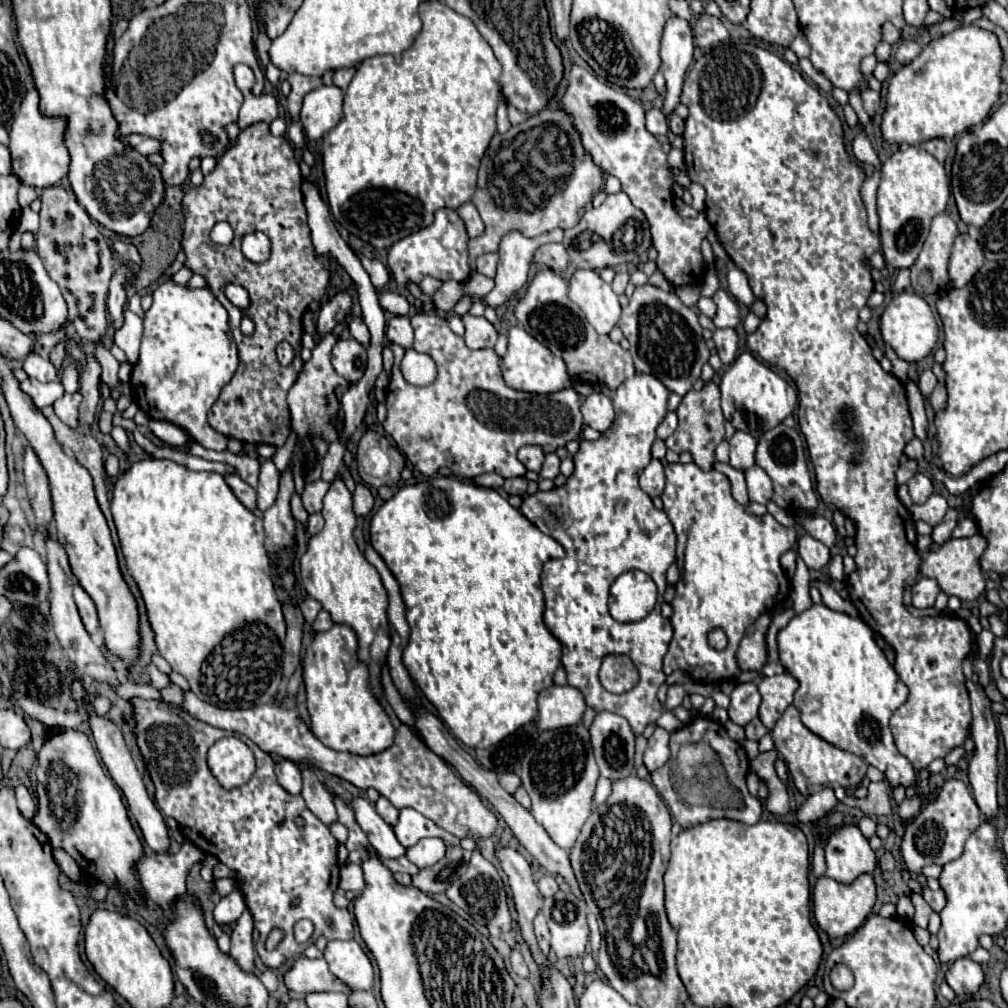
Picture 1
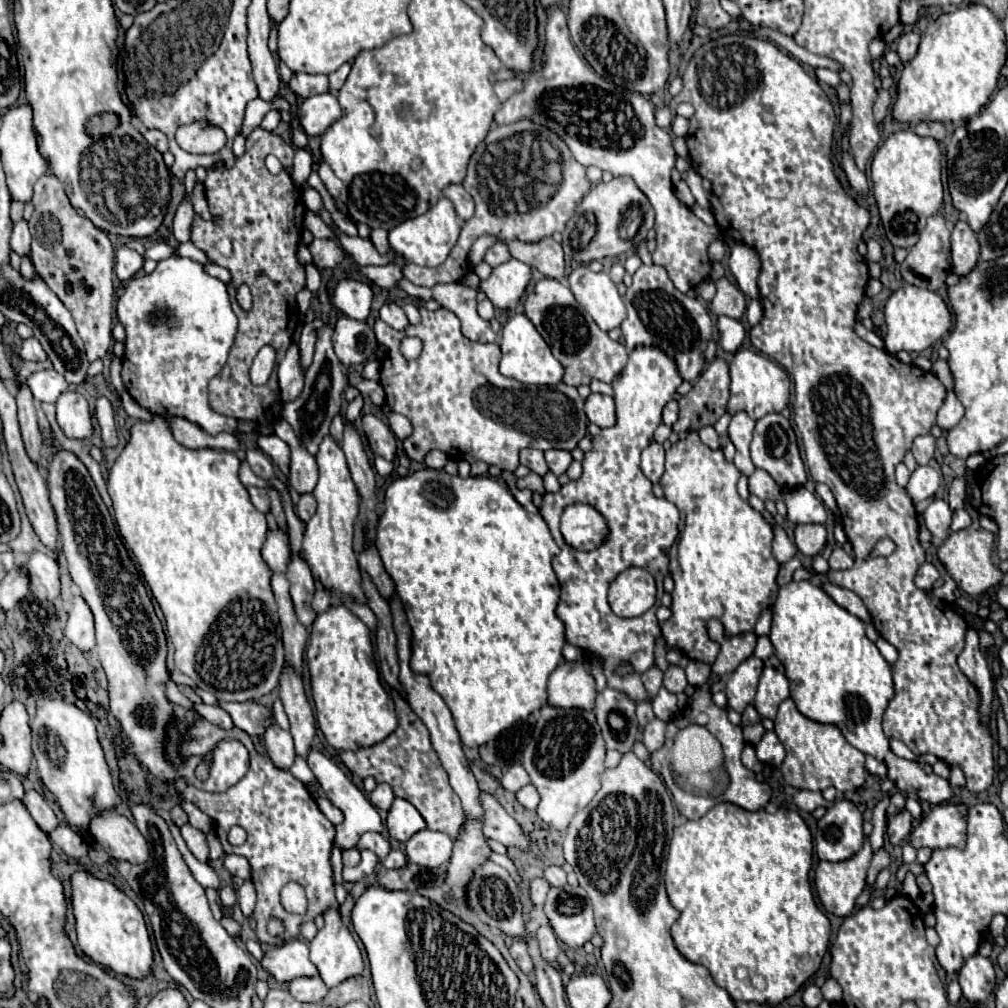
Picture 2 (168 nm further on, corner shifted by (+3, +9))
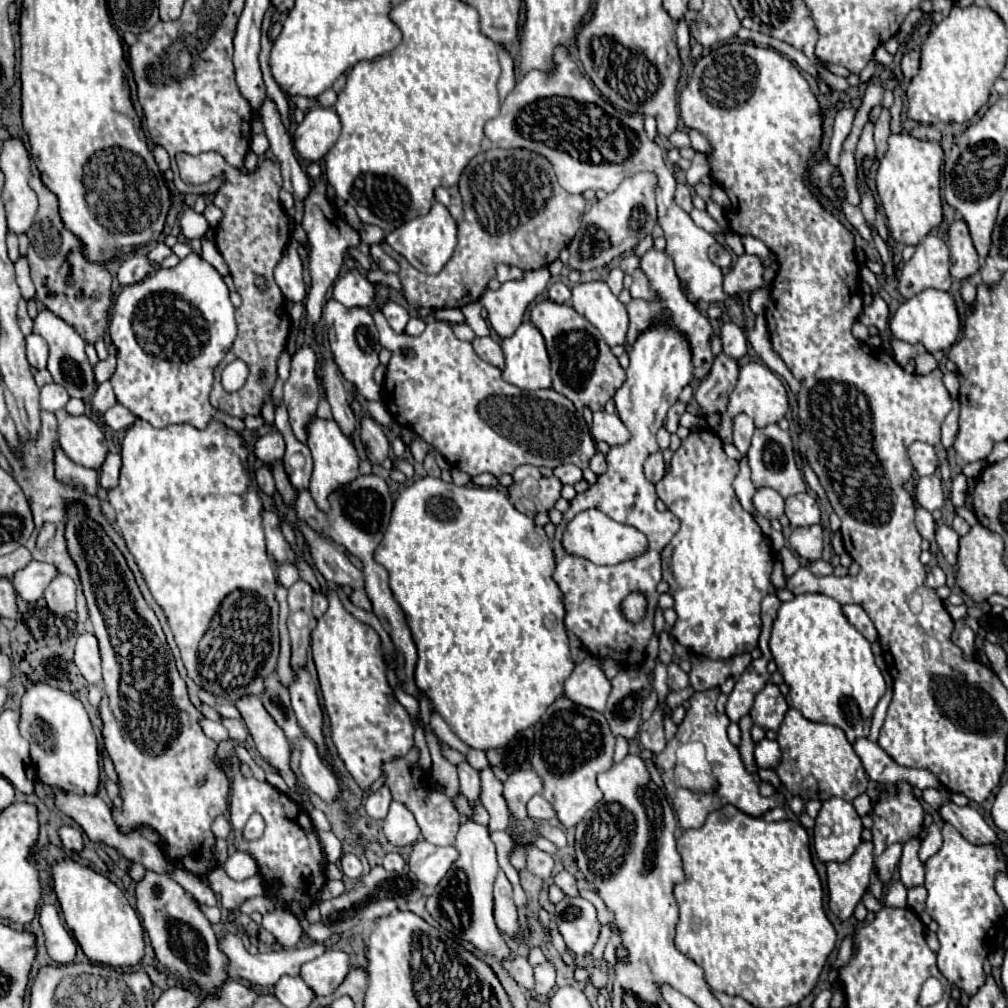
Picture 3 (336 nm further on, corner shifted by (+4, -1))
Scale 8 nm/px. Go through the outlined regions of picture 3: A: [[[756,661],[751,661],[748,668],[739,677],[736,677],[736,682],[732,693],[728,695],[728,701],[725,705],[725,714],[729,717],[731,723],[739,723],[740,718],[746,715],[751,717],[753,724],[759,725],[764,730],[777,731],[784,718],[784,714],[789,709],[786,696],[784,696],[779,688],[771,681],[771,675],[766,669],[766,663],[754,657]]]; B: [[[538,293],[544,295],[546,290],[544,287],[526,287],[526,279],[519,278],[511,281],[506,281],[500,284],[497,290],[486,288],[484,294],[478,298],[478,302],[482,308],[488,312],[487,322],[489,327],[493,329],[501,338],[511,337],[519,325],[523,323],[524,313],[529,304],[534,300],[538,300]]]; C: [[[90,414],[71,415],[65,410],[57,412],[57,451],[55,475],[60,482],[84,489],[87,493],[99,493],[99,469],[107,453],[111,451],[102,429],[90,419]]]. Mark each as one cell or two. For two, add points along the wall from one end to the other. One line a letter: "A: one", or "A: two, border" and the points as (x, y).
A: two, border (770, 679), (755, 695), (749, 714)
B: one
C: two, border (59, 445), (60, 449), (72, 461), (98, 470)

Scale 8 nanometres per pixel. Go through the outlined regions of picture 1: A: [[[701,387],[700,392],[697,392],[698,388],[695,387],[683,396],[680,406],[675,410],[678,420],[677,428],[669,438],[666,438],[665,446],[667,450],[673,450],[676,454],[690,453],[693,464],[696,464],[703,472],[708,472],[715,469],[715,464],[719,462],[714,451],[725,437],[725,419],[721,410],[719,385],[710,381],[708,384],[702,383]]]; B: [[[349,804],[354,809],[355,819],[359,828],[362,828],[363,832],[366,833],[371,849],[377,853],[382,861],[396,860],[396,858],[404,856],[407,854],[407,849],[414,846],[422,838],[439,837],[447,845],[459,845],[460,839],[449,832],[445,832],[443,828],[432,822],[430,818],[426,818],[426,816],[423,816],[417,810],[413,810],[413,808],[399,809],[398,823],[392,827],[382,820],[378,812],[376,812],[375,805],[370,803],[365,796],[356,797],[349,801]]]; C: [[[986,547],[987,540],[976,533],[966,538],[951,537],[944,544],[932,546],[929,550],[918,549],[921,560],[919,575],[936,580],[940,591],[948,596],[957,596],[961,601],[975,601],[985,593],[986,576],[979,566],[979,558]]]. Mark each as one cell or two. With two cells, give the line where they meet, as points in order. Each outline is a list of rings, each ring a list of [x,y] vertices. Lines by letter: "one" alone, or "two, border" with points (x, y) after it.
A: one
B: two, border (393, 827), (395, 838), (406, 849)
C: one

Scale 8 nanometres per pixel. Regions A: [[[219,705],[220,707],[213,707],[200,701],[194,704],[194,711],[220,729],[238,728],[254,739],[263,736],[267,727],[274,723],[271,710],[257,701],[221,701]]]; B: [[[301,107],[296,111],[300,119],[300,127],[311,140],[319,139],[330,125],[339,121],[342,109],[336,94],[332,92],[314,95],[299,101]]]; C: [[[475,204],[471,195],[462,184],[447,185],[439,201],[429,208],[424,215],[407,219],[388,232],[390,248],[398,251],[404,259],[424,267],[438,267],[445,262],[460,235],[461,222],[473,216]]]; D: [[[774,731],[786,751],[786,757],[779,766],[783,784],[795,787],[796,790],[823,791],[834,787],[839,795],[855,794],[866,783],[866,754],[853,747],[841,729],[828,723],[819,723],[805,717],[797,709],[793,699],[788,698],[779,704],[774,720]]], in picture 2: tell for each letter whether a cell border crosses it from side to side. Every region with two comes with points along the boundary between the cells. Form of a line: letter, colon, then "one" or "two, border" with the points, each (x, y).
A: two, border (220, 705), (231, 718), (234, 727)
B: one
C: two, border (442, 196), (444, 195), (450, 200), (457, 217), (461, 221)
D: one

